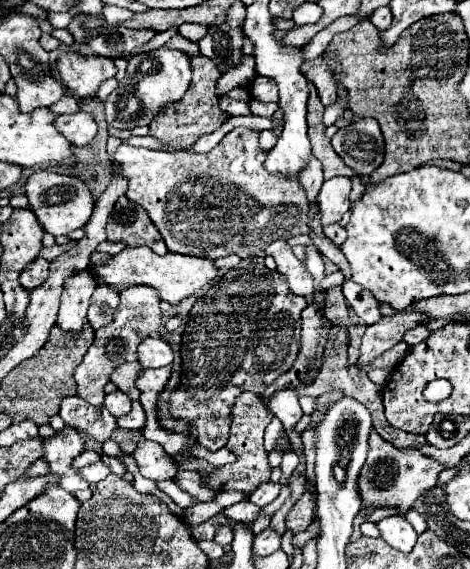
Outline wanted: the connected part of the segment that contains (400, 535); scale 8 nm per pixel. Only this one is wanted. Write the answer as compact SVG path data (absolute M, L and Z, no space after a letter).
M397 515L397 517L387 517L383 521L377 523L379 531L381 531L381 537L395 549L407 553L415 547L415 541L417 541L417 533L415 529L407 523L405 517Z

